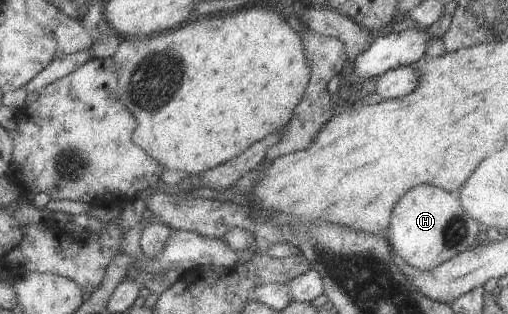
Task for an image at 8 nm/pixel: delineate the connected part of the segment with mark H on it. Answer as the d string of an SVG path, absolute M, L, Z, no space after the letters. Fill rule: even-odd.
M419 185L411 189L393 209L393 219L385 232L393 253L402 257L410 266L420 270L432 270L458 253L472 249L479 242L479 222L473 219L459 203L457 195Z

